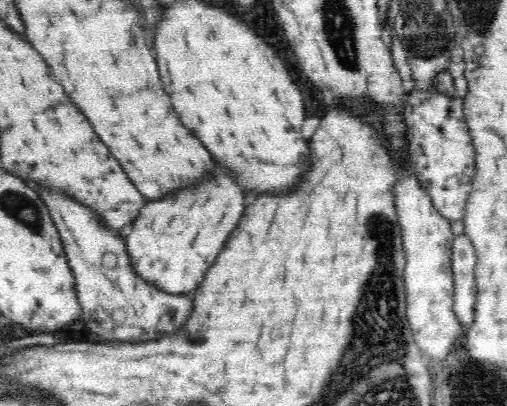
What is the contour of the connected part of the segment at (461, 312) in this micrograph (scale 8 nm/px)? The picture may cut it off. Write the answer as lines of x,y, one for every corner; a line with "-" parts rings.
466,234
455,236
452,242
452,270
455,294
454,312
464,326
472,326
476,315
476,264
479,258
472,239

